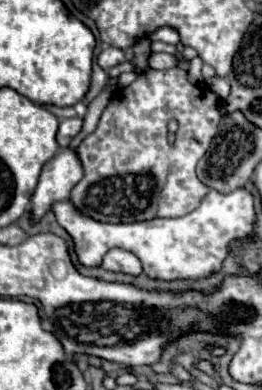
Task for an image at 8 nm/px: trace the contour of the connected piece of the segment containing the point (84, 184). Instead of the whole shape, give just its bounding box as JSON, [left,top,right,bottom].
[70,67,222,223]

